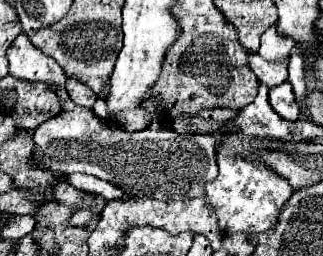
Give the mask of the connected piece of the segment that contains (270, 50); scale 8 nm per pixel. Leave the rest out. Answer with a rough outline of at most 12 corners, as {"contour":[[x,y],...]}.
{"contour":[[267,28],[261,38],[259,56],[283,60],[293,48],[293,40]]}

